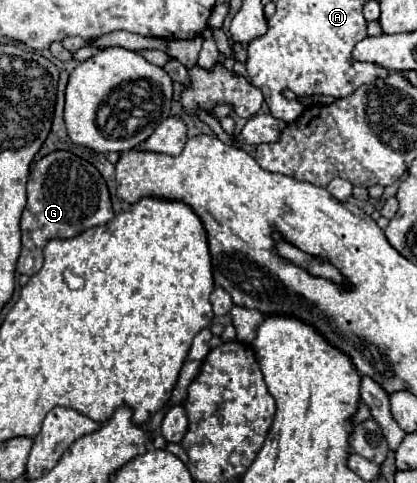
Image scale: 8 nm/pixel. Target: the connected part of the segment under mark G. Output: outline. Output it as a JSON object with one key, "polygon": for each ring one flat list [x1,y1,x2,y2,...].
{"polygon":[[53,151,39,159,27,181,27,207,21,217,23,249,17,273,35,275,43,265,43,247,51,239,71,239,83,229,105,225,115,217,109,189,101,173,85,159,69,151]]}

